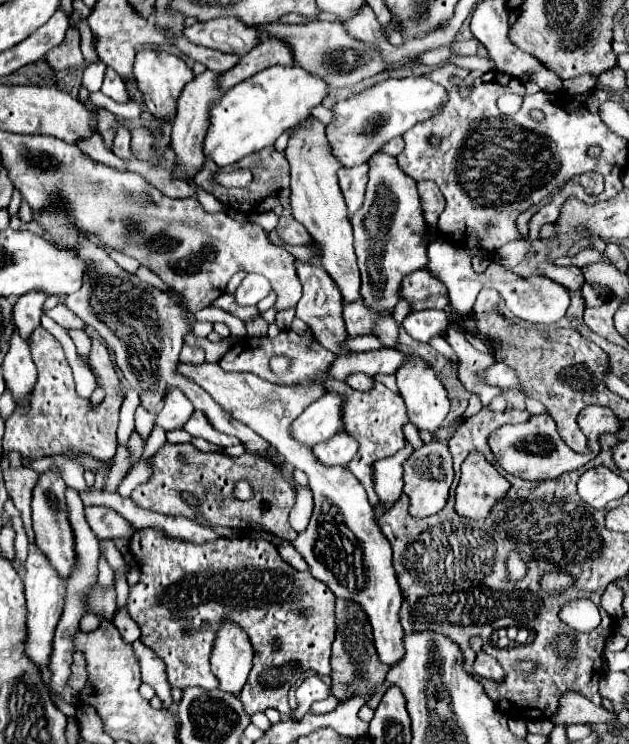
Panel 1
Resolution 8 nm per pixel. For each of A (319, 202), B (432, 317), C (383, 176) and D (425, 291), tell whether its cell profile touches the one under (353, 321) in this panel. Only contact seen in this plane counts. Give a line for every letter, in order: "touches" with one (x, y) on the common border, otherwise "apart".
A: touches (352, 303)
B: apart
C: touches (369, 311)
D: apart

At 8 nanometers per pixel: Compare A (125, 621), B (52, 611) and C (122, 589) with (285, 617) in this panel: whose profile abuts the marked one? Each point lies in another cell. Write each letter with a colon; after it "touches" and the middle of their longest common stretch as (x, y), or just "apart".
A: touches (134, 622)
B: apart
C: touches (127, 596)

